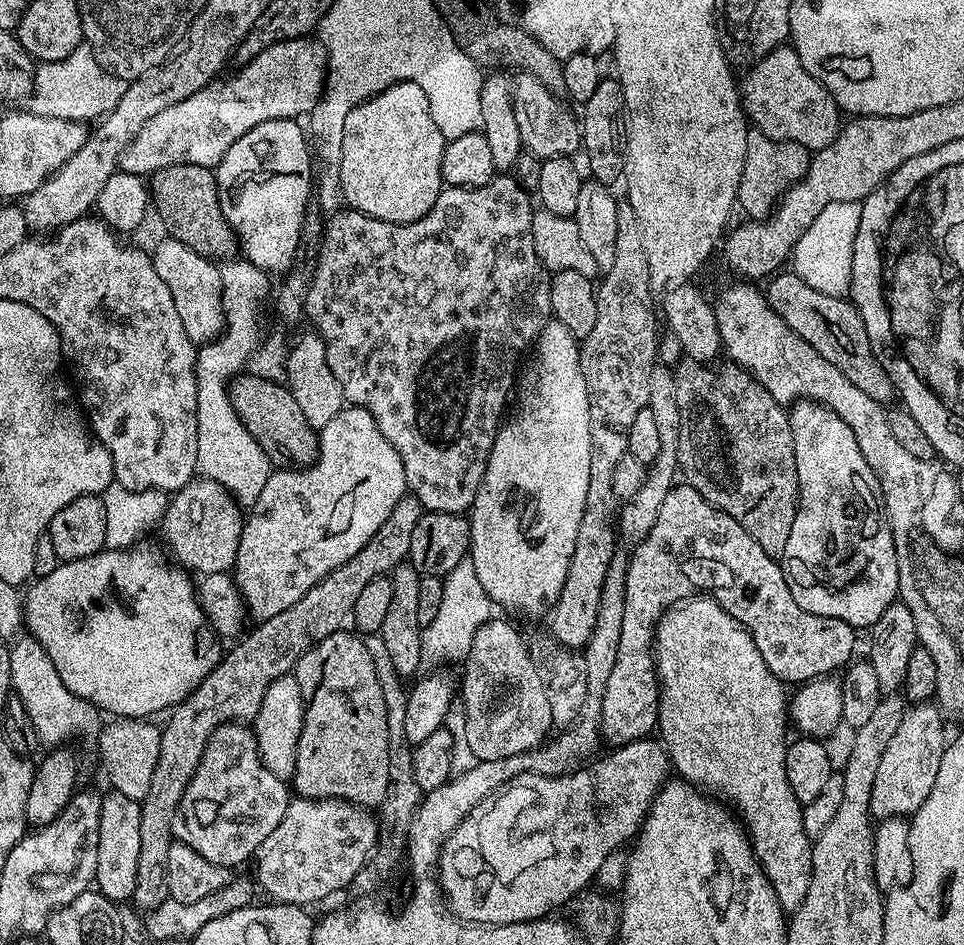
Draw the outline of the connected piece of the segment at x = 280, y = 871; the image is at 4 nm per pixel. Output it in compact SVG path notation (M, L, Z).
M303 798L293 799L287 806L286 814L283 815L281 822L278 824L278 828L269 835L254 857L254 865L256 864L256 876L254 880L257 885L260 884L269 892L273 901L281 904L299 904L301 906L312 906L315 900L324 900L331 892L340 892L343 888L347 889L351 885L352 879L360 870L367 860L374 855L377 851L377 817L372 816L371 811L365 810L361 805L352 804L349 800L306 800Z

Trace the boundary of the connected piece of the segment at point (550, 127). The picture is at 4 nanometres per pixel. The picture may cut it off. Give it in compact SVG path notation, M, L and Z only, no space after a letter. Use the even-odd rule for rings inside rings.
M525 71L515 77L512 85L512 105L514 116L518 118L520 143L527 151L529 148L536 158L572 156L581 151L582 124L577 113L575 116L567 108L569 105L561 97L555 96L542 82L538 82L538 78Z

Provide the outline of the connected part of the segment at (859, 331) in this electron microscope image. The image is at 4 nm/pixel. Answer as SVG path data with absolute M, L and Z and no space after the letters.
M792 270L775 273L767 284L768 305L780 315L786 326L790 326L790 330L794 330L794 334L798 334L798 338L810 342L810 346L814 346L814 350L818 350L818 354L830 362L830 366L838 366L838 370L842 370L842 374L846 374L846 378L854 382L862 394L883 405L889 403L888 399L893 399L894 389L890 378L878 362L870 346L870 338L866 338L866 326L851 299L822 294L806 286L806 282L802 282L802 278Z

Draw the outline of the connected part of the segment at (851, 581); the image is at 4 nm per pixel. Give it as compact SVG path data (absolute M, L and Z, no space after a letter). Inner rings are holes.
M798 400L791 405L790 419L800 491L794 526L790 526L790 539L786 541L782 557L790 594L794 594L794 602L798 602L798 606L810 614L838 618L857 630L871 629L872 624L882 618L882 610L897 603L900 590L896 543L892 540L892 532L873 485L864 481L873 479L872 471L866 458L862 458L862 450L858 450L854 430L850 430L850 426L846 426L846 422L842 422L834 410L814 400Z

